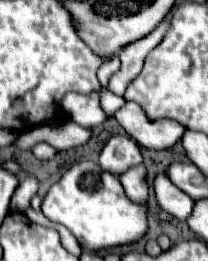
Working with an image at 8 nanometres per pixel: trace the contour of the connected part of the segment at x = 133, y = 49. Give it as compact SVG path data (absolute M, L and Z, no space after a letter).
M161 21L153 33L149 33L149 37L143 37L143 39L137 39L125 47L119 49L119 59L121 59L121 69L117 73L113 73L113 77L109 79L109 89L115 93L115 95L123 95L127 85L139 75L141 67L143 67L143 59L145 55L155 49L155 45L159 45L159 39L165 35L165 29L167 29L167 21Z

